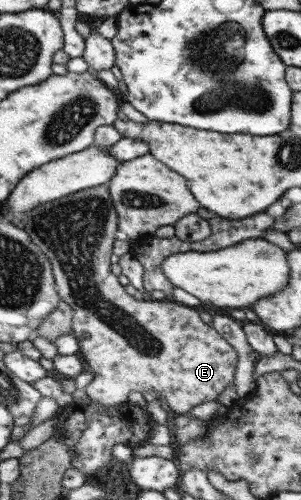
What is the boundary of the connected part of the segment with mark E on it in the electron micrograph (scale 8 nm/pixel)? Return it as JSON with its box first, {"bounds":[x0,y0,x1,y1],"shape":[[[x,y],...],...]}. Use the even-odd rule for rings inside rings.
{"bounds":[19,185,237,415],"shape":[[[98,185],[46,202],[19,217],[21,229],[49,259],[57,295],[72,309],[70,333],[77,340],[77,354],[93,373],[92,380],[84,387],[87,398],[114,408],[126,404],[128,392],[152,392],[156,400],[165,400],[172,412],[184,415],[201,402],[215,400],[233,381],[237,352],[211,325],[202,323],[198,309],[171,299],[139,299],[124,291],[110,271],[108,259],[117,230],[115,212],[106,185]]]}

